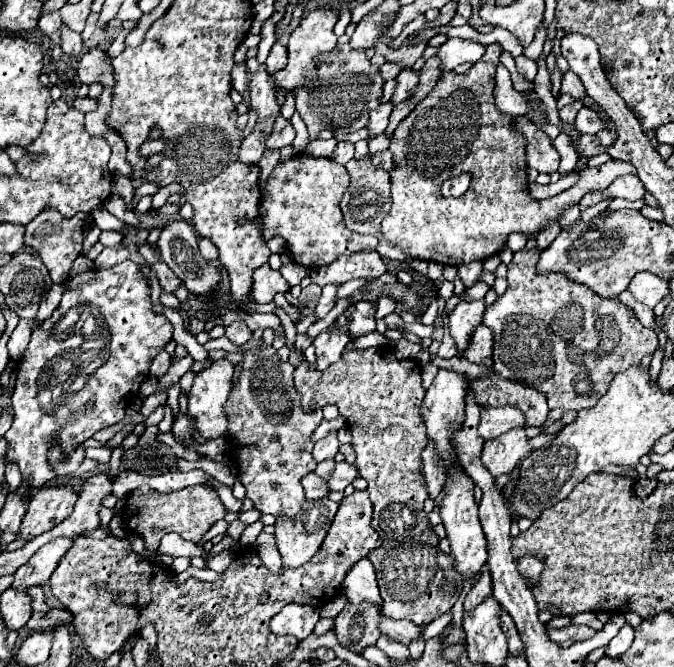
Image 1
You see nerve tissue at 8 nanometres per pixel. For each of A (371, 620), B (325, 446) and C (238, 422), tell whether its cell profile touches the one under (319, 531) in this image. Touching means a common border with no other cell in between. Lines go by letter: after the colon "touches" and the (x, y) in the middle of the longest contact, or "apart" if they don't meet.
A: apart
B: apart
C: touches (295, 514)

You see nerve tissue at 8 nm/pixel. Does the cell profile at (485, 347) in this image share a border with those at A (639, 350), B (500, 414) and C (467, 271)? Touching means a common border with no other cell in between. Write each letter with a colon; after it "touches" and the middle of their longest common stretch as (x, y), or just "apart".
A: touches (493, 342)
B: apart
C: apart

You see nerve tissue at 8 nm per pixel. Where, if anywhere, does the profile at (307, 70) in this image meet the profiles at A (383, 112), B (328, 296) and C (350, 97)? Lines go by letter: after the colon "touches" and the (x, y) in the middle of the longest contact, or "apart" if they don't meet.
A: apart
B: apart
C: touches (315, 69)

